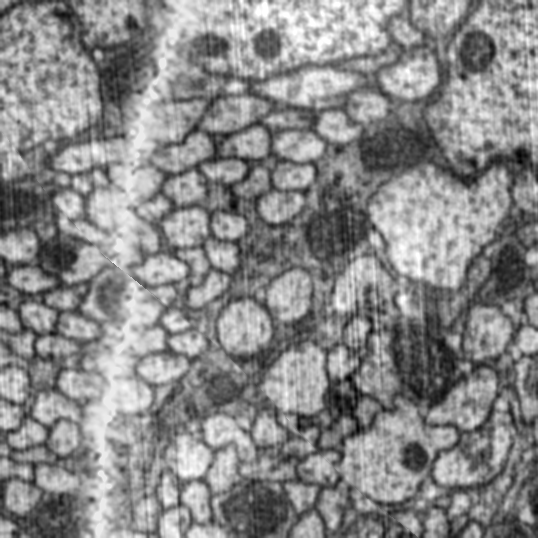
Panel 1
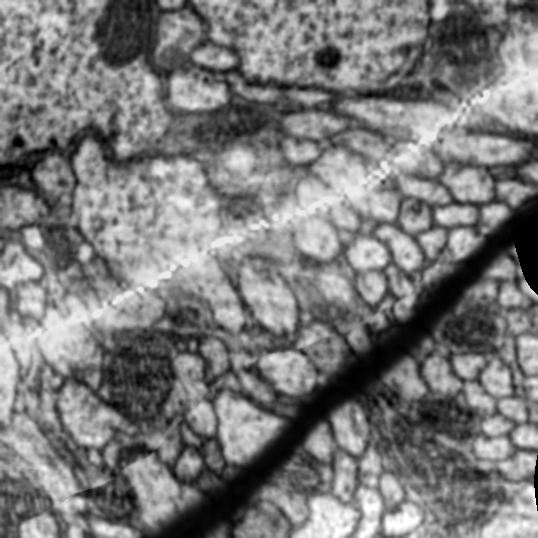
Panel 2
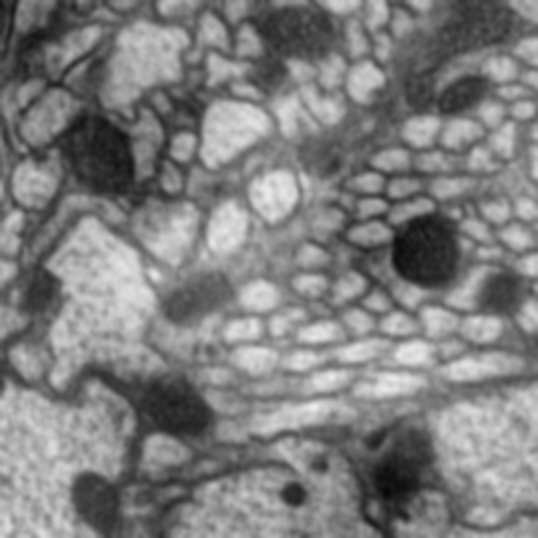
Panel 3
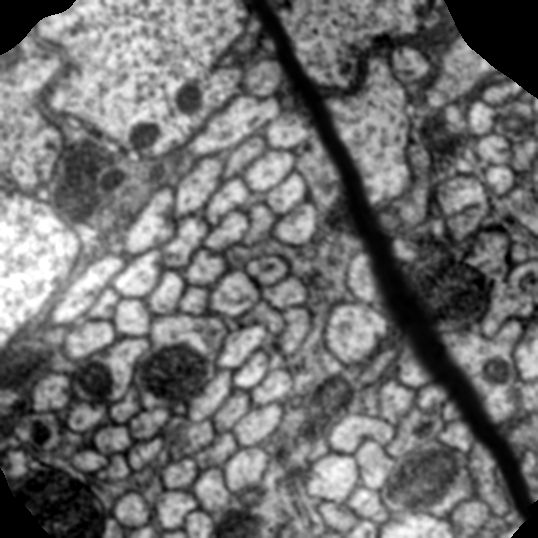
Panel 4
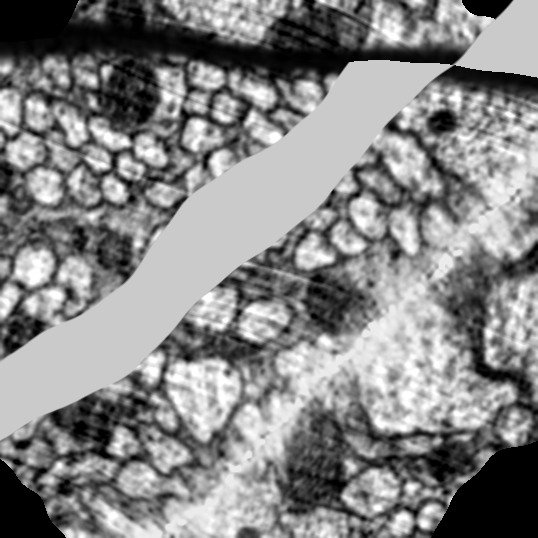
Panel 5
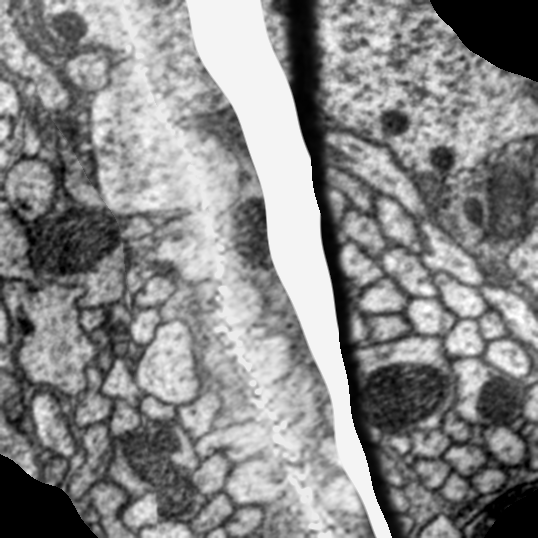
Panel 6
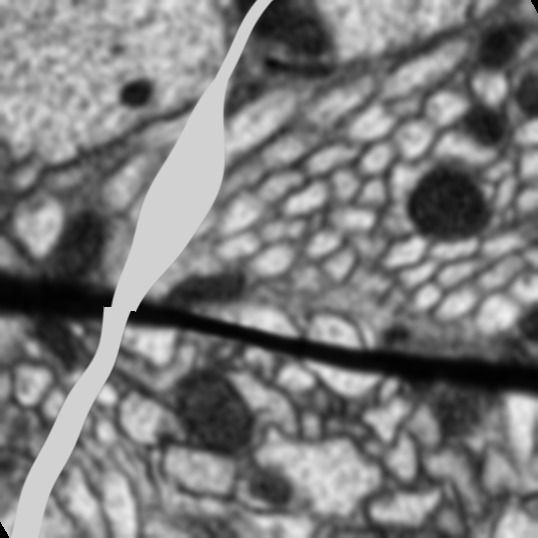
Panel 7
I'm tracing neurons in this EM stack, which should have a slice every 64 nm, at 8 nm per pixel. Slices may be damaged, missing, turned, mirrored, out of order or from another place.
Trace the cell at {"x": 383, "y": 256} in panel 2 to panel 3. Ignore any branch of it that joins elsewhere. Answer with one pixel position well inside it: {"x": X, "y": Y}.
{"x": 310, "y": 284}

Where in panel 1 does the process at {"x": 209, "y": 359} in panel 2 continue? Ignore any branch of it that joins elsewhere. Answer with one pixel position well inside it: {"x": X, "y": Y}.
{"x": 356, "y": 331}

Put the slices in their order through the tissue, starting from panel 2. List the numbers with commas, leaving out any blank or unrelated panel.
2, 7, 3, 6, 5, 4, 1

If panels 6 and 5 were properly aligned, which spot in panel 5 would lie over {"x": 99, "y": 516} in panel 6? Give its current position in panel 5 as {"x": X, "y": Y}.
{"x": 19, "y": 458}

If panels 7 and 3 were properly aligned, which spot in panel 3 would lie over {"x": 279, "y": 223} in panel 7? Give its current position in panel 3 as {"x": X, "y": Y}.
{"x": 291, "y": 330}

